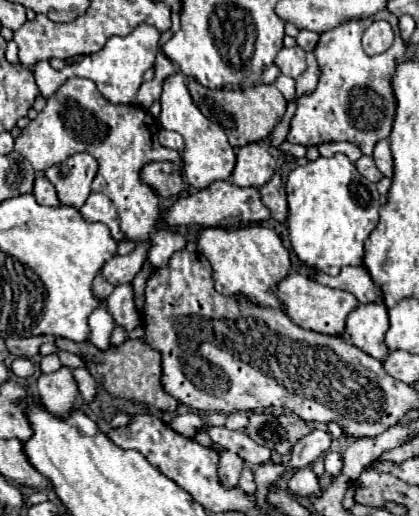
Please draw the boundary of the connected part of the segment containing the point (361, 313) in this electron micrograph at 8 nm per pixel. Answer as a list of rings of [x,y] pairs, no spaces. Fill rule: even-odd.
[[[360,305],[346,319],[346,333],[350,333],[352,345],[364,349],[370,357],[384,361],[390,349],[384,345],[384,333],[388,331],[388,311],[384,305]]]

